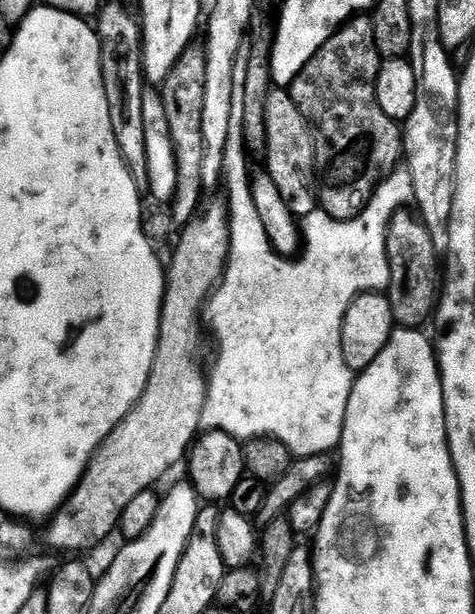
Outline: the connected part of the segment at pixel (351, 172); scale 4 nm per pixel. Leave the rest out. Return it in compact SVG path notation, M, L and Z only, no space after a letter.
M370 17L343 24L290 85L293 101L317 132L315 170L321 176L317 203L334 219L356 219L380 183L404 158L403 131L377 101L381 56Z

